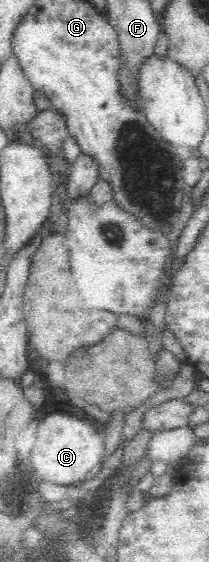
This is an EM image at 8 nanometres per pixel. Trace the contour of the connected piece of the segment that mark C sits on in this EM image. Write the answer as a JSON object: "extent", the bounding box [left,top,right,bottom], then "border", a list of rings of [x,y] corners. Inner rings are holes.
{"extent":[29,413,106,485],"border":[[[52,413],[47,415],[37,427],[36,445],[31,451],[32,457],[29,460],[31,470],[36,471],[35,477],[54,481],[60,485],[70,485],[78,479],[84,479],[86,473],[97,467],[98,461],[106,453],[105,439],[103,434],[96,431],[96,428],[82,419],[62,415],[62,413]]]}

